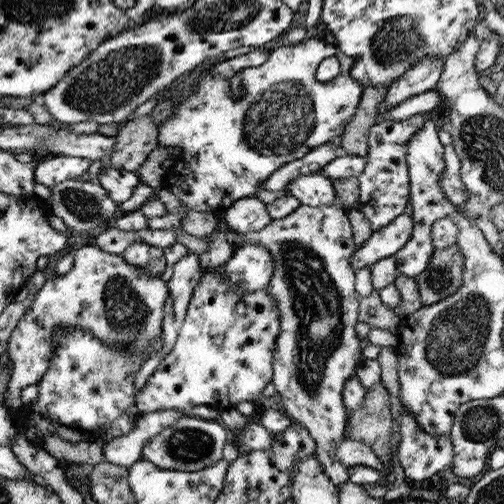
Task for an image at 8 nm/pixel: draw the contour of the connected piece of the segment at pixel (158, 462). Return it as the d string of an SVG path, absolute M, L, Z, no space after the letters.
M184 415L163 427L153 436L147 437L141 447L140 458L145 458L159 470L175 470L177 472L195 472L214 465L222 459L223 446L228 442L228 434L217 420L200 419Z

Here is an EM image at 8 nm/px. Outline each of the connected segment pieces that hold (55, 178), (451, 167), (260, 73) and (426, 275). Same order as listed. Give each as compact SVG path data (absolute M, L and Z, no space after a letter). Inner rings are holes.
M45 156L33 170L33 182L39 182L51 190L55 184L63 180L80 178L81 174L87 171L90 163L89 159L81 157Z
M451 145L443 147L442 157L445 170L439 178L439 189L443 189L449 202L454 205L463 204L467 200L467 191L459 178L460 162Z
M308 37L298 45L289 46L277 46L274 45L270 52L268 58L263 62L263 64L257 67L245 68L242 72L238 73L238 79L241 84L241 90L243 90L243 97L232 98L231 88L229 87L228 81L222 77L213 77L212 75L202 75L202 80L194 83L191 86L191 92L187 98L183 98L181 102L175 102L173 106L173 114L158 127L157 143L160 147L165 146L177 146L182 150L177 158L169 166L173 174L165 174L163 176L163 187L165 190L172 192L179 202L181 202L181 208L187 208L187 210L193 210L193 212L209 212L213 208L226 209L233 201L254 195L257 189L261 187L261 184L267 180L267 176L271 172L275 172L277 168L282 167L283 164L292 160L297 160L305 155L309 150L315 149L317 146L328 142L329 140L335 140L344 132L345 124L351 120L355 108L357 108L357 102L361 96L363 86L358 84L355 80L350 77L350 68L353 64L353 59L345 56L345 54L339 51L335 46L325 44L320 39L315 37ZM334 56L339 63L339 75L331 79L328 82L317 82L315 80L315 72L319 63L327 57Z
M457 243L441 250L434 249L428 261L415 279L419 300L425 307L457 292L463 270L463 256Z

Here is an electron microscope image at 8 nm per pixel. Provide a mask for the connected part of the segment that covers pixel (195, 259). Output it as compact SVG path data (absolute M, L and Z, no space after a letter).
M188 252L168 269L165 282L169 295L172 298L172 314L175 322L183 322L186 308L201 278L199 254Z

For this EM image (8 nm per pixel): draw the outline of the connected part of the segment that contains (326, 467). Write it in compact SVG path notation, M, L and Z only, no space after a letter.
M297 205L289 215L269 224L257 231L245 233L229 233L233 244L247 242L253 246L261 246L269 252L273 260L273 272L268 287L269 294L277 306L279 314L279 334L275 337L271 363L271 380L275 392L279 394L281 406L288 417L299 424L315 441L313 457L317 458L321 471L338 489L348 480L347 468L333 456L335 441L345 439L347 409L341 396L343 383L355 374L355 369L362 360L359 349L359 338L353 330L357 322L357 307L360 296L354 289L354 270L351 269L351 254L355 248L347 210L337 205L321 205L310 207Z

